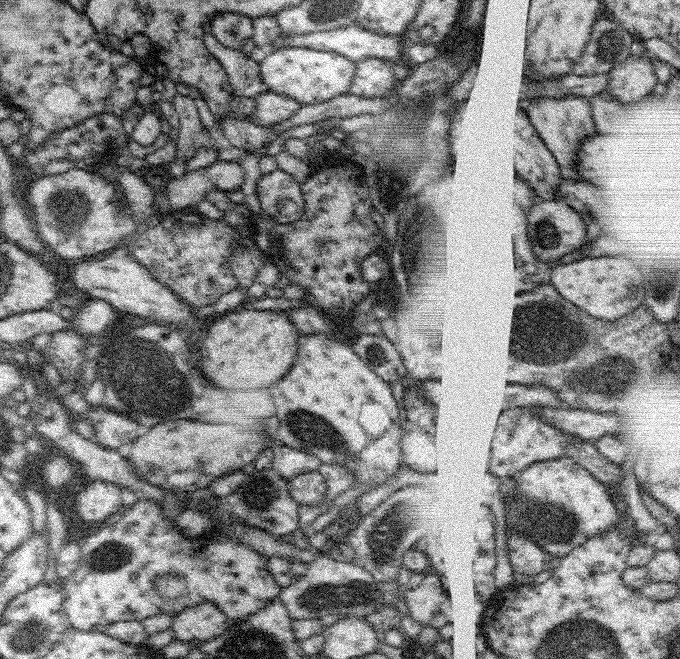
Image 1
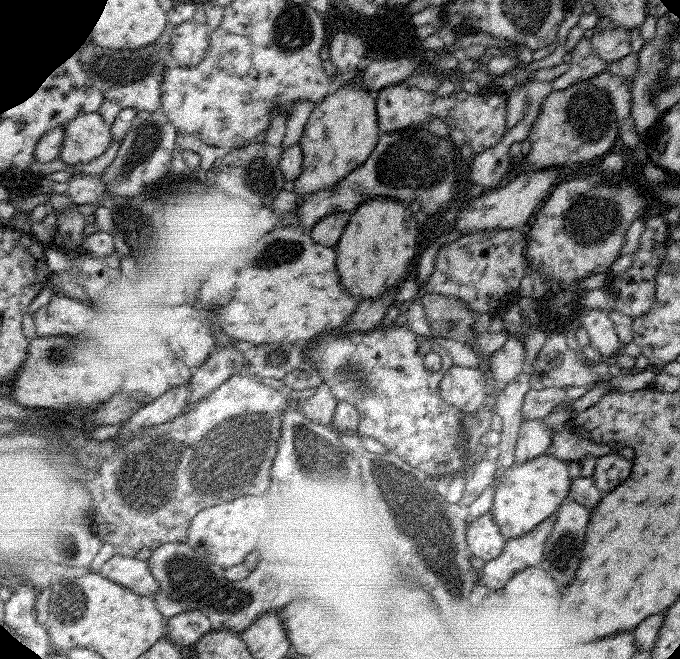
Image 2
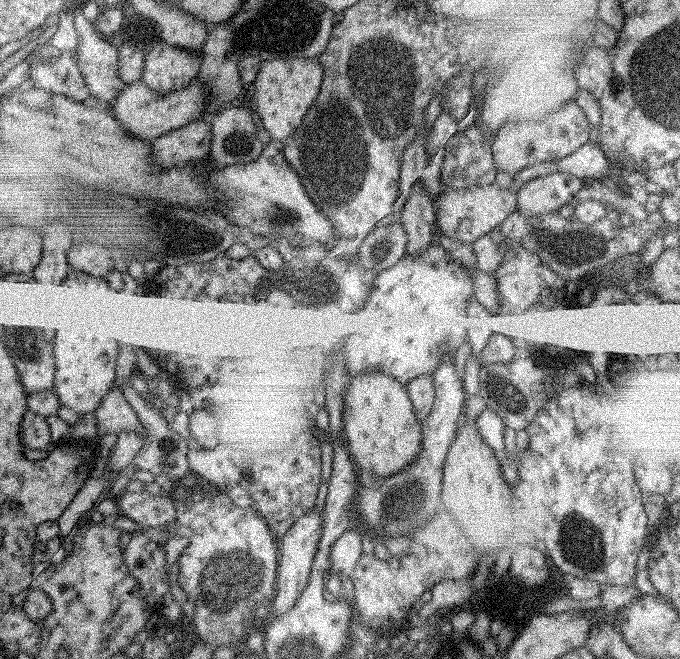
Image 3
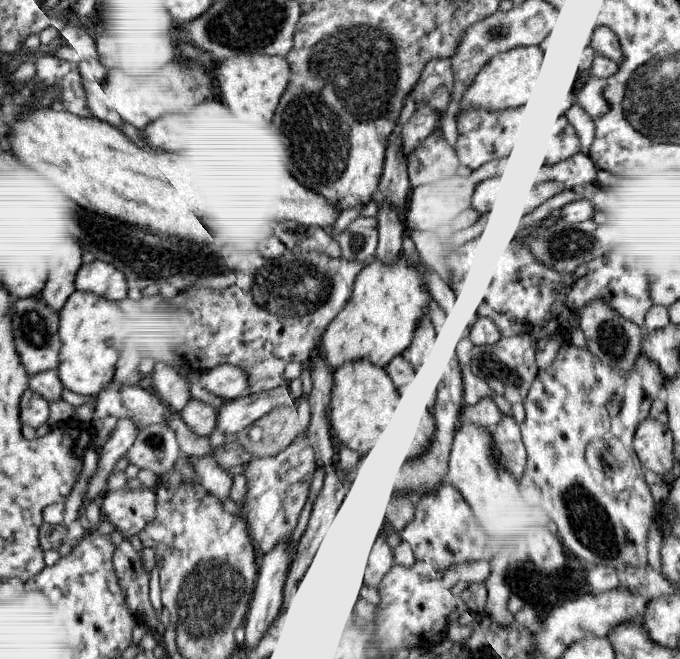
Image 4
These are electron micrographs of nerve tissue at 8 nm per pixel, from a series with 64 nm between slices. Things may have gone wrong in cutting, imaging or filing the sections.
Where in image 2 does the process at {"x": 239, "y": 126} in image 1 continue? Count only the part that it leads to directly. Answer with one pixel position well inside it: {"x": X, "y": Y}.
{"x": 537, "y": 403}

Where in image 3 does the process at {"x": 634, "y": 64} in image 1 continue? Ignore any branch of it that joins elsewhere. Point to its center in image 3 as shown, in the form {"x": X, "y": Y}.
{"x": 99, "y": 62}

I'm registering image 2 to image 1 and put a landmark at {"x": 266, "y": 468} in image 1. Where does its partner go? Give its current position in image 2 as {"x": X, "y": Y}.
{"x": 274, "y": 193}

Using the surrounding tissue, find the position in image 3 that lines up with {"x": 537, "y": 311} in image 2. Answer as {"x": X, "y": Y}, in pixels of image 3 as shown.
{"x": 211, "y": 486}

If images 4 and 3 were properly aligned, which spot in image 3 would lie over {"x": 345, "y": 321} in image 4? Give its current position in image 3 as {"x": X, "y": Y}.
{"x": 362, "y": 337}

